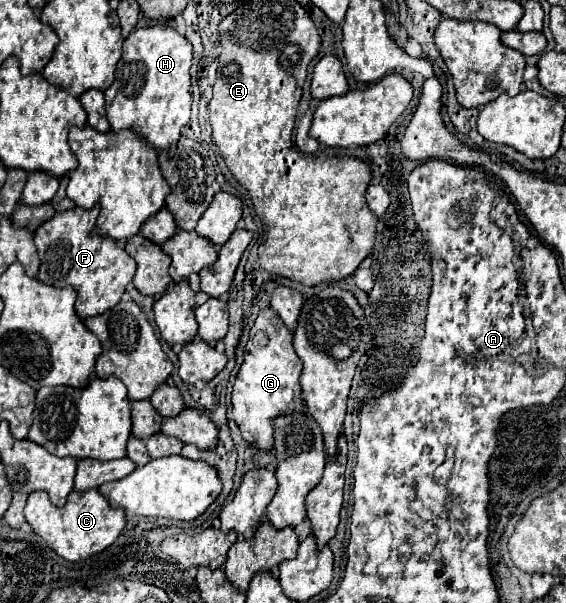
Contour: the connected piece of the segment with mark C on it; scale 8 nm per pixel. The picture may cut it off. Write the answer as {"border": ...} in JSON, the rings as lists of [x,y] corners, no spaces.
{"border":[[[98,490],[88,492],[70,492],[66,506],[56,508],[46,492],[32,492],[28,498],[28,504],[24,508],[24,516],[32,530],[46,540],[46,544],[62,558],[70,562],[86,560],[108,546],[116,542],[116,538],[122,534],[126,520],[124,510],[110,508],[108,500]]]}

